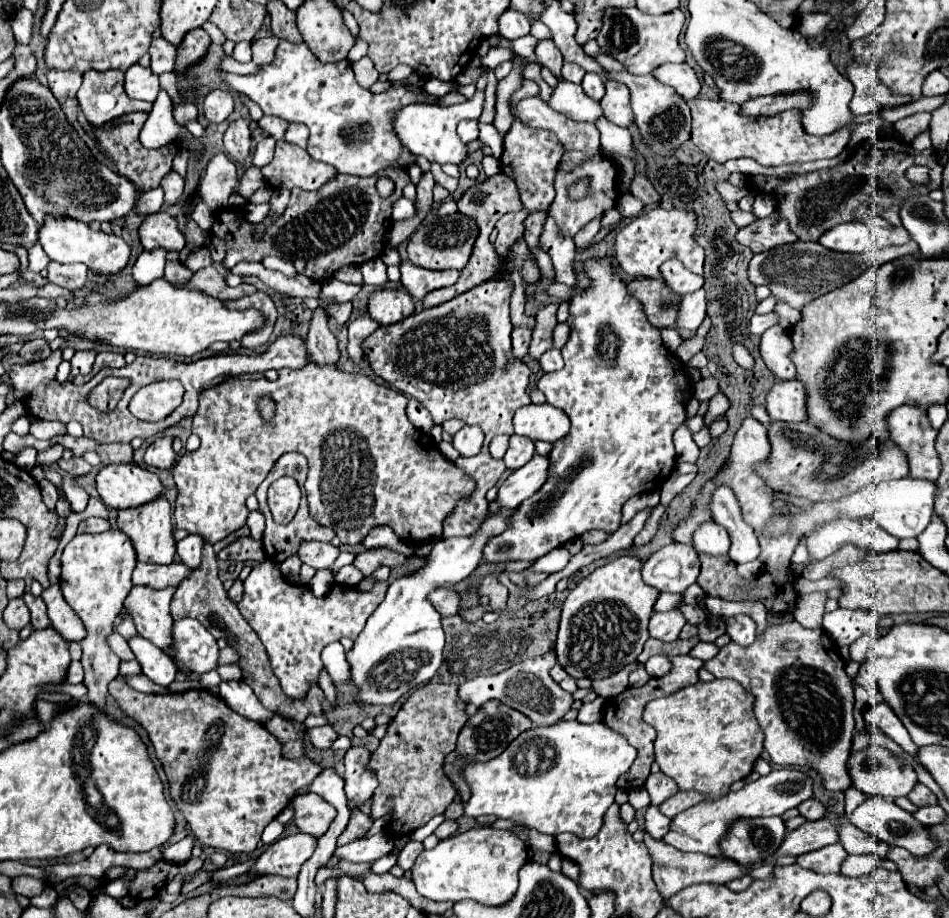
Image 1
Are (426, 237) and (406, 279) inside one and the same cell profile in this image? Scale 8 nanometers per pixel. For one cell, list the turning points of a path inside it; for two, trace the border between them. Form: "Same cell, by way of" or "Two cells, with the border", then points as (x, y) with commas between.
Two cells, with the border (409, 261), (415, 264), (415, 266), (422, 266), (423, 268), (428, 268), (429, 270), (455, 269), (460, 271)

